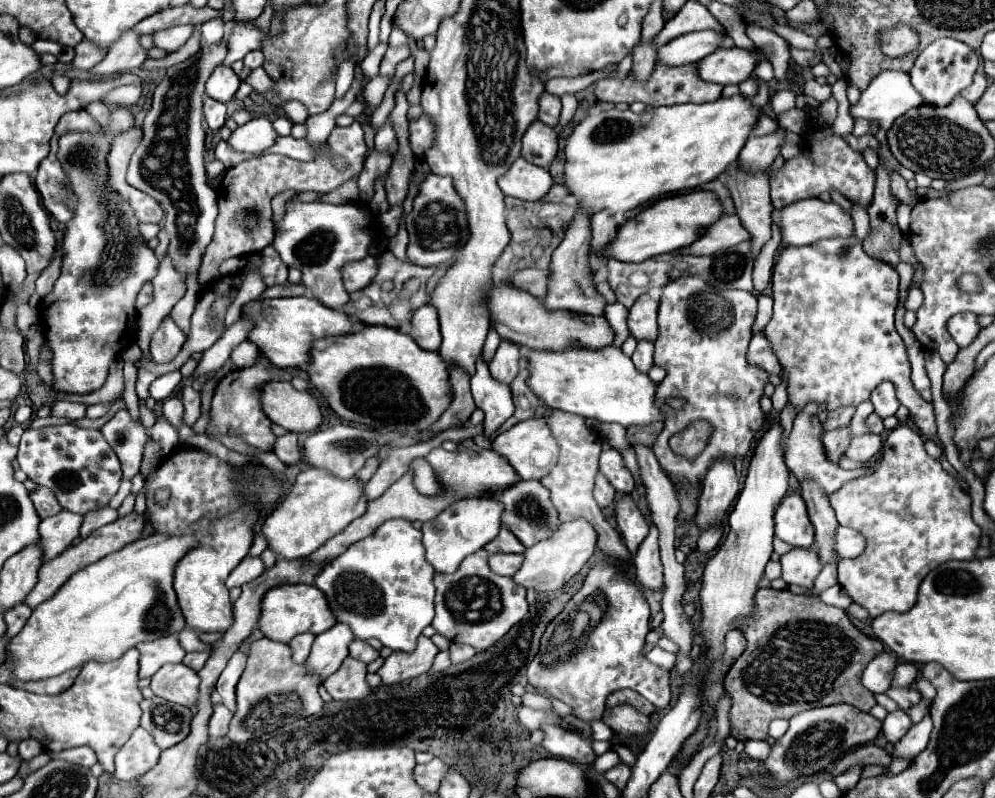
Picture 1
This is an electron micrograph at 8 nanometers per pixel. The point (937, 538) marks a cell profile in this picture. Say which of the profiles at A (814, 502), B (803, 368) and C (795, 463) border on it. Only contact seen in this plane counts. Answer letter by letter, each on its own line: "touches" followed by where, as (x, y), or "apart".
A: touches (834, 510)
B: touches (918, 431)
C: touches (844, 484)

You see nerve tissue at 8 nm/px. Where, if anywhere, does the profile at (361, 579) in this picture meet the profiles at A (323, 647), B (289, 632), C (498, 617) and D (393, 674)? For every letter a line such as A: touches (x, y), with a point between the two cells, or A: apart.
A: touches (348, 627)
B: touches (327, 601)
C: touches (434, 599)
D: touches (411, 650)

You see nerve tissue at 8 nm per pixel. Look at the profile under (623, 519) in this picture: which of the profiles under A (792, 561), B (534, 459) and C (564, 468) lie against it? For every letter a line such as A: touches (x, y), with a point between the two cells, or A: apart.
A: apart
B: apart
C: touches (622, 540)

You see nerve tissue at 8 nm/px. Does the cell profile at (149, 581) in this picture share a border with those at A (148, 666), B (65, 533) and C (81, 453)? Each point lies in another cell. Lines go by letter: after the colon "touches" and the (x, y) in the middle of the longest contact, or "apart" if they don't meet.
A: touches (155, 638)
B: apart
C: apart

